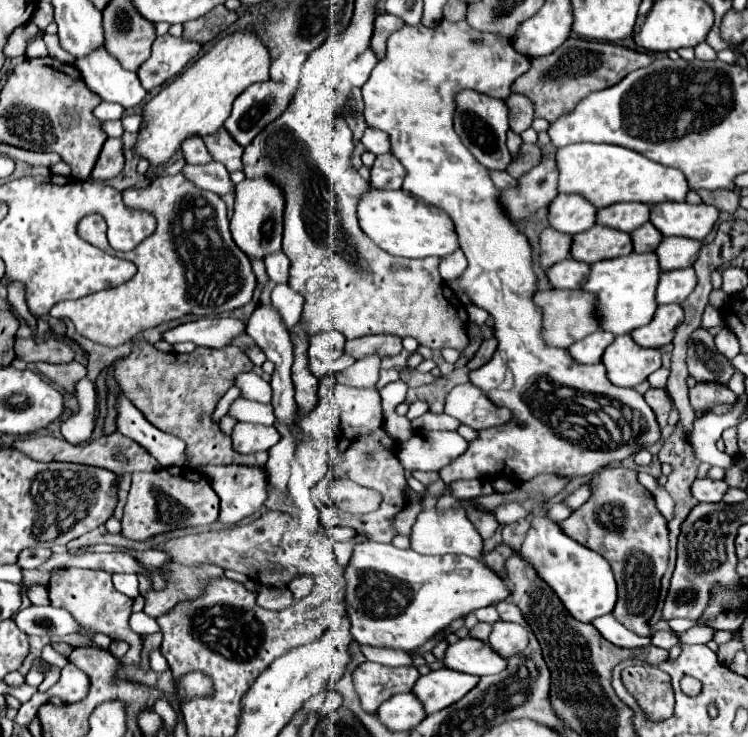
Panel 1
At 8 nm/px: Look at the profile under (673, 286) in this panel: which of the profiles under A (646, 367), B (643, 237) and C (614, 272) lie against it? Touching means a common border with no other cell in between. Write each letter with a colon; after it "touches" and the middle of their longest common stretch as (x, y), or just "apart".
A: apart
B: apart
C: touches (656, 289)

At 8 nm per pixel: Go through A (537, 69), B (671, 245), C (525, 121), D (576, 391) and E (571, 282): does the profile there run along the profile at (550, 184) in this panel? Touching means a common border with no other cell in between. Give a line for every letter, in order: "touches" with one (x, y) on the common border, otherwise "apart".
A: apart
B: apart
C: apart
D: touches (505, 209)
E: apart

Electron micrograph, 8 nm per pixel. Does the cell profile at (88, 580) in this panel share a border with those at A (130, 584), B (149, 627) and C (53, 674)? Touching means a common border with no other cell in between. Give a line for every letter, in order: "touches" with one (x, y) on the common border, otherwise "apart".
A: touches (119, 591)
B: touches (131, 628)
C: apart

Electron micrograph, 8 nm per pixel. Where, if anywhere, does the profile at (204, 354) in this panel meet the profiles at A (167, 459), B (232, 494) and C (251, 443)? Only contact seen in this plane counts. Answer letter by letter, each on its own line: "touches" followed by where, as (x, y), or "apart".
A: touches (157, 427)
B: touches (232, 463)
C: touches (244, 453)

